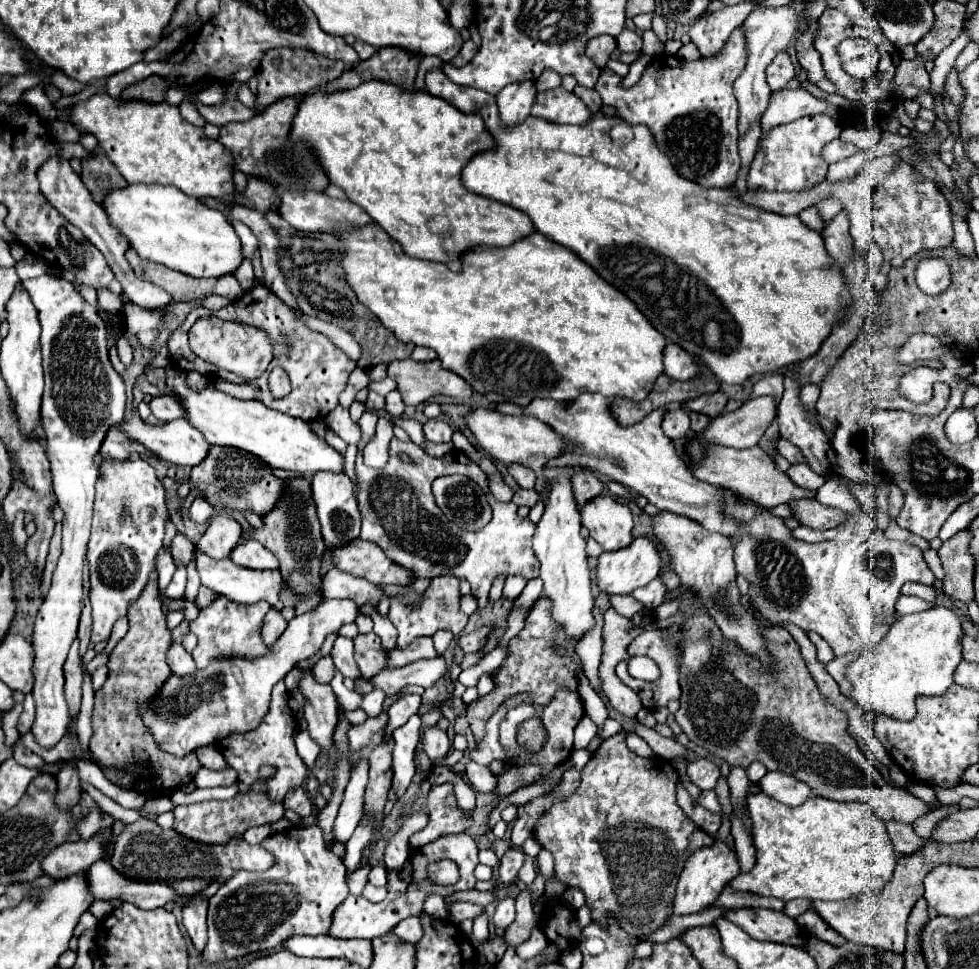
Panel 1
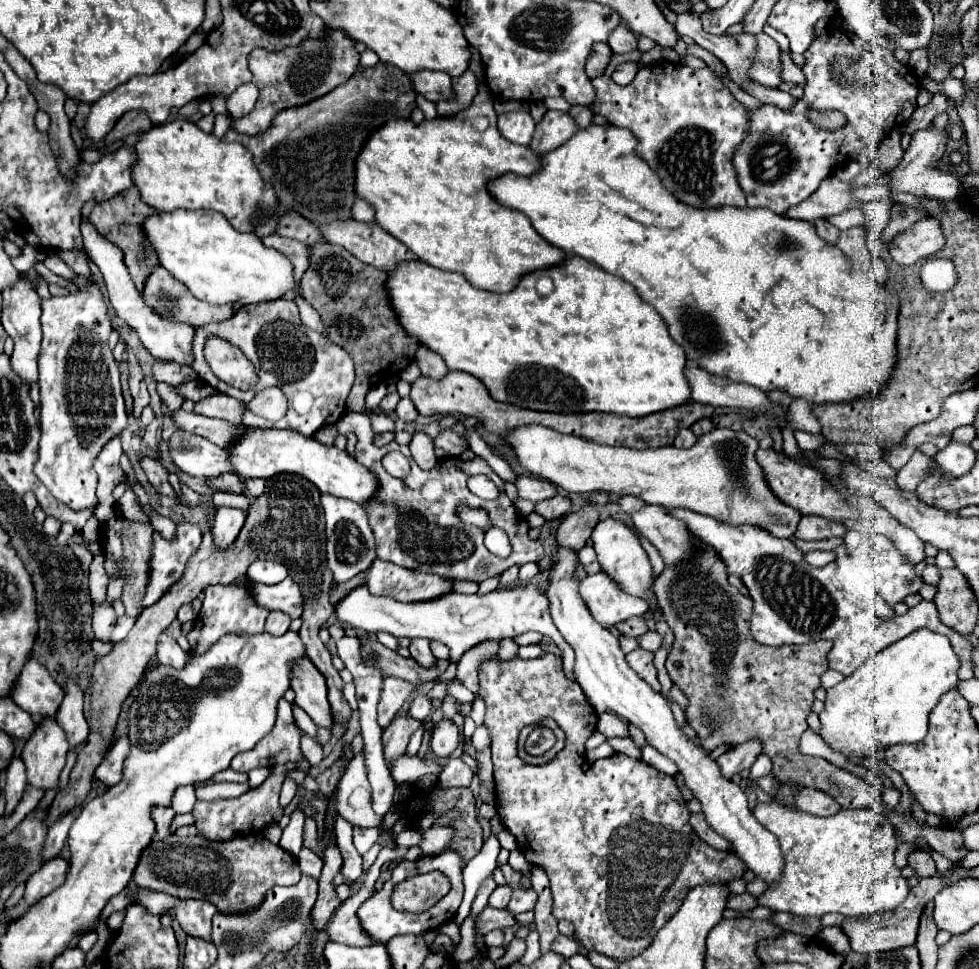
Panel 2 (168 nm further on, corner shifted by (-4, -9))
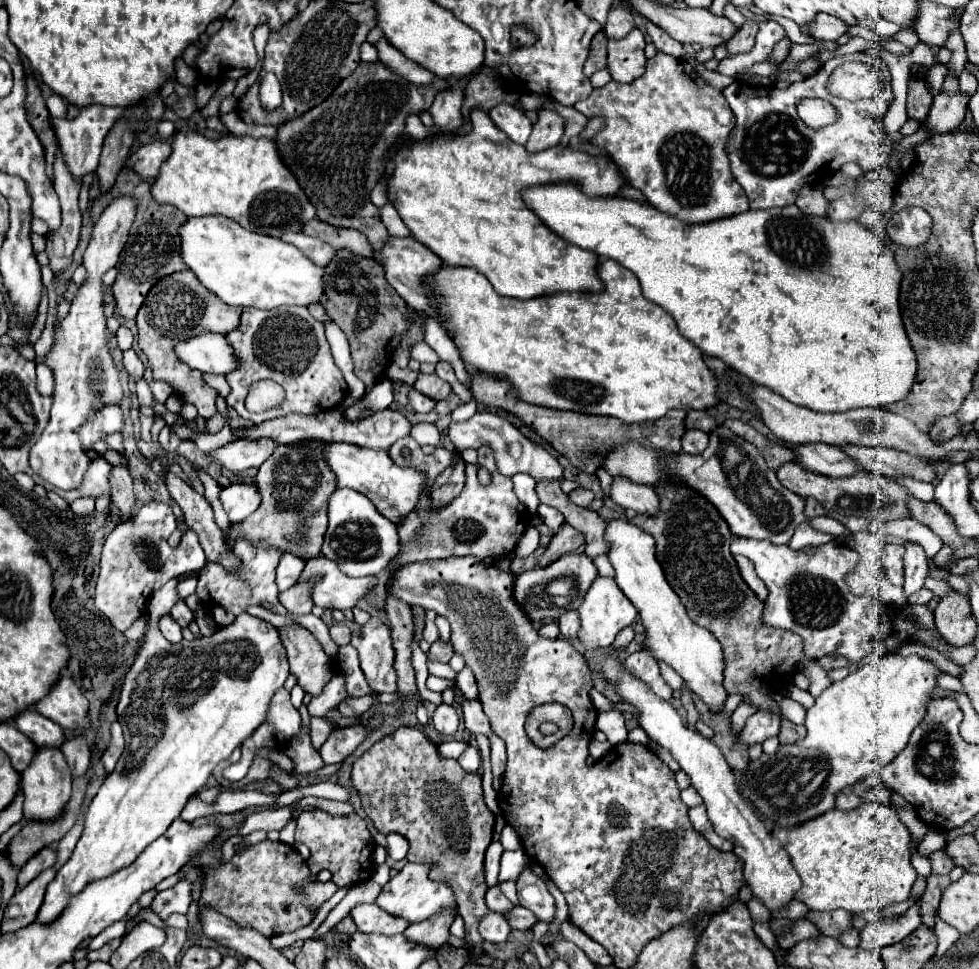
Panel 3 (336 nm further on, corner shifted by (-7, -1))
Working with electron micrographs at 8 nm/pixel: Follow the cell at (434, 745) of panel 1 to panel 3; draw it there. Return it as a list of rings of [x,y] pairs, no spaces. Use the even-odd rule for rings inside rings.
[[[441,703],[435,713],[433,713],[433,725],[441,735],[455,735],[457,727],[459,727],[459,715],[455,711],[455,707]]]

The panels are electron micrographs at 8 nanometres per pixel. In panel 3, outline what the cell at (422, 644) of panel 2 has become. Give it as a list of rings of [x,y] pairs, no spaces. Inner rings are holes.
[[[427,611],[427,617],[429,617],[429,621],[427,621],[425,629],[423,629],[423,639],[431,645],[431,643],[435,643],[439,639],[439,633],[437,633],[437,627],[435,627],[435,613]]]

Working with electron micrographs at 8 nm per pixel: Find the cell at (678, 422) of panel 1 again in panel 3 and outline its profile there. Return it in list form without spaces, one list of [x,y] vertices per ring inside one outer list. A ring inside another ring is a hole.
[[[689,429],[685,435],[683,435],[683,451],[685,453],[691,453],[691,455],[697,455],[701,453],[709,443],[709,435],[699,431],[699,429]]]

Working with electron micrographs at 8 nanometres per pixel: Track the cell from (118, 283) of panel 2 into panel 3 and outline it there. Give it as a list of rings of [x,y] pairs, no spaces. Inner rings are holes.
[[[209,331],[203,335],[195,335],[191,339],[179,341],[175,345],[175,355],[179,357],[179,361],[191,365],[201,373],[227,375],[237,367],[233,349],[227,345],[225,337]]]

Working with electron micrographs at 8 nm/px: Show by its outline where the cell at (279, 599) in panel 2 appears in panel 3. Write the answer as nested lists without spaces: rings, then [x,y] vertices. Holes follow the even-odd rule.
[[[319,557],[307,561],[297,583],[305,583],[309,587],[313,605],[345,611],[353,609],[357,599],[363,597],[375,585],[375,577],[347,577],[339,571],[335,561]]]

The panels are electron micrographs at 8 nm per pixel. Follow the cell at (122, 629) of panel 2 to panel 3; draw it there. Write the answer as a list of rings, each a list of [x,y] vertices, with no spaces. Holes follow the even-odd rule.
[[[165,503],[143,505],[127,523],[117,525],[105,539],[101,551],[101,571],[97,577],[95,607],[111,621],[117,631],[125,631],[135,619],[145,613],[145,601],[163,583],[183,573],[201,569],[207,559],[195,531],[188,529],[178,546],[171,547],[167,537],[177,529],[173,509]]]

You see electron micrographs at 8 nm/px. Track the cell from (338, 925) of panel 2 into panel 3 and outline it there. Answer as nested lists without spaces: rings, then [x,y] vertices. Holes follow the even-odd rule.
[[[373,903],[355,905],[349,913],[361,933],[379,933],[379,935],[395,935],[407,929],[407,921],[401,917],[393,917],[383,909],[375,907]]]

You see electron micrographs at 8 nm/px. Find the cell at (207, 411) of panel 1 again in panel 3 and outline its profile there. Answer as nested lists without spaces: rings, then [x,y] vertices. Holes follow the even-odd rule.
[[[331,441],[331,443],[323,443],[323,457],[327,459],[327,465],[337,477],[337,487],[349,487],[349,489],[363,493],[375,503],[379,513],[391,519],[393,523],[397,523],[403,515],[407,515],[415,507],[419,493],[423,489],[423,483],[425,483],[423,473],[415,469],[397,467],[389,459],[387,451],[365,449],[365,447],[355,447],[349,443]]]

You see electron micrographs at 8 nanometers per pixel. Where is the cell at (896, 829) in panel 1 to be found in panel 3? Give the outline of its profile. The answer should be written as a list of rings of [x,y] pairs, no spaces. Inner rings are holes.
[[[945,851],[931,853],[929,855],[929,861],[931,861],[931,867],[933,867],[933,873],[935,875],[949,875],[949,871],[955,867],[953,859]]]

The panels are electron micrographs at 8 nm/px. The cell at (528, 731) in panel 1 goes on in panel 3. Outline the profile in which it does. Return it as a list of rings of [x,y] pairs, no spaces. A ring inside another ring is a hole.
[[[547,703],[547,705],[539,705],[535,707],[529,717],[527,717],[527,723],[525,723],[525,731],[529,735],[529,739],[541,747],[541,749],[547,749],[551,747],[553,743],[557,743],[559,739],[563,739],[565,735],[571,733],[571,727],[573,727],[573,717],[571,717],[571,711],[565,709],[561,703]],[[543,721],[553,721],[559,725],[559,733],[555,735],[541,735],[539,733],[539,725]]]

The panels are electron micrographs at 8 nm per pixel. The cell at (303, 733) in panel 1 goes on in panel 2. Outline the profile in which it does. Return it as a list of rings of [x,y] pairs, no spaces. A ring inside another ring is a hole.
[[[294,703],[292,705],[292,709],[294,709],[294,719],[296,719],[296,725],[306,733],[306,735],[310,735],[312,739],[316,739],[316,725],[310,721],[310,717]]]

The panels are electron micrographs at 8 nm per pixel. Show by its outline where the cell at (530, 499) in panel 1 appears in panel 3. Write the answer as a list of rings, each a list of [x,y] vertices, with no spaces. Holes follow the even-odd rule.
[[[577,489],[577,491],[571,491],[571,501],[579,507],[589,507],[591,501],[595,499],[595,495],[589,491],[589,489]]]

